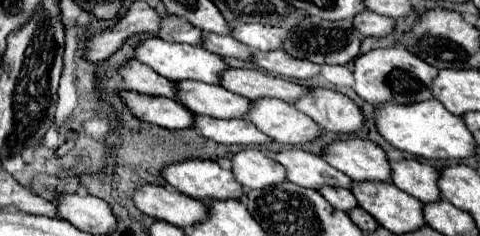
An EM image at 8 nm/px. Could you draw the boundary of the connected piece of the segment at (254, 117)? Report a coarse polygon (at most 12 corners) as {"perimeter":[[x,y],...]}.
{"perimeter":[[253,100],[245,120],[279,144],[311,142],[319,126],[293,104]]}

